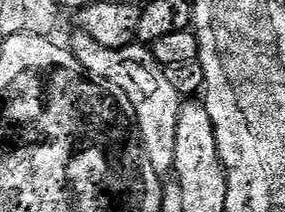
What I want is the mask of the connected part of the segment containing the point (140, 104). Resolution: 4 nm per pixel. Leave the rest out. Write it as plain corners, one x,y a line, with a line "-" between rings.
79,36
73,45
75,59
97,78
104,78
109,84
121,88
125,96
133,104
135,122
139,125
139,140
143,143
149,156
149,164
153,164
153,172
167,176
175,169
175,141
177,140
177,122
181,109
181,96
173,84
169,84
169,76
164,66
146,45
132,44
114,50
97,44
97,40

